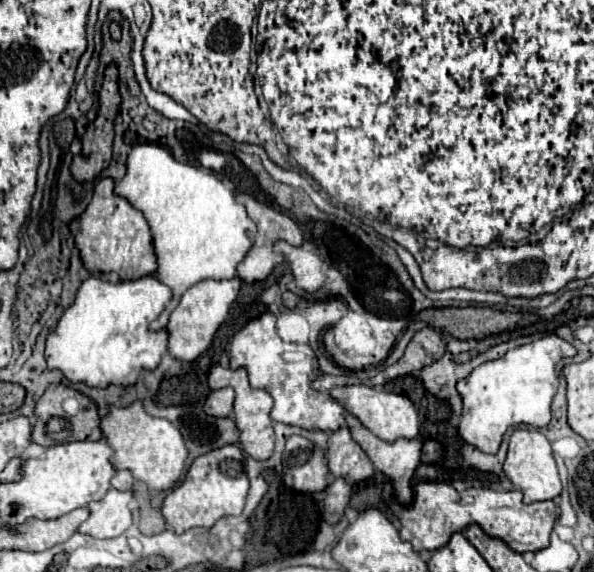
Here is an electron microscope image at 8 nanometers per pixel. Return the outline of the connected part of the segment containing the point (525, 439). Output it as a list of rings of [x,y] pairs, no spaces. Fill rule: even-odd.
[[[515,430],[509,440],[507,460],[503,464],[505,476],[513,482],[517,490],[523,492],[523,502],[539,502],[539,500],[553,500],[561,494],[561,480],[557,474],[557,466],[553,460],[551,444],[539,430]]]

